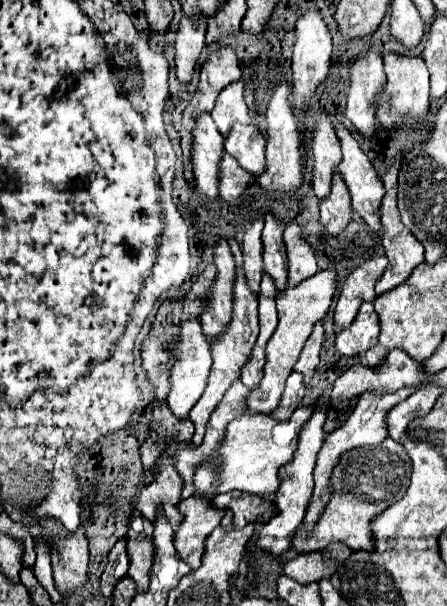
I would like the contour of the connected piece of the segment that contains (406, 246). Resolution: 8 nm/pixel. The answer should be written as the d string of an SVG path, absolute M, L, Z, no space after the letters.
M400 152L394 156L394 162L386 168L384 176L382 176L382 184L386 188L386 194L382 198L382 204L380 204L380 222L382 222L382 246L384 246L384 252L386 252L386 258L390 262L390 266L384 270L382 278L376 282L376 294L380 292L388 292L392 290L394 286L402 284L414 266L422 264L424 262L424 248L422 244L416 240L416 236L402 224L400 220L400 214L398 214L398 208L396 208L396 180L398 180L398 166L400 166Z

